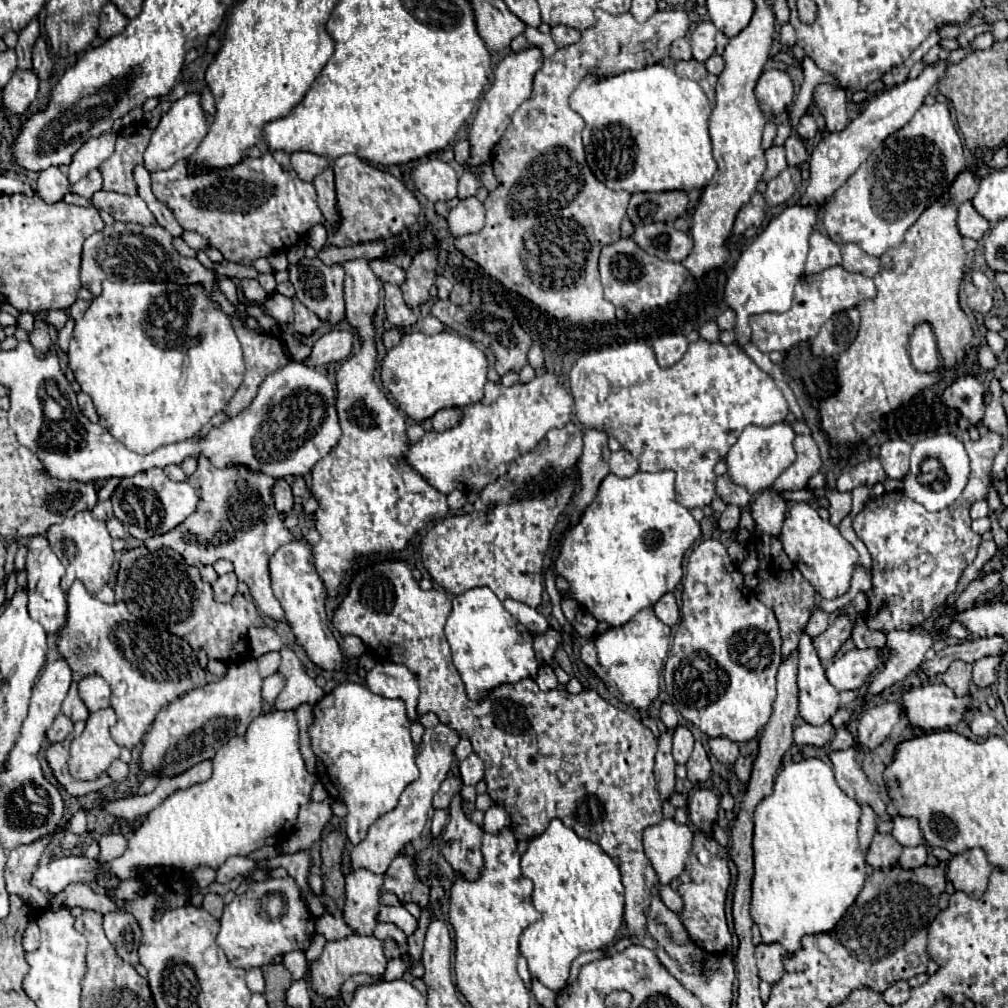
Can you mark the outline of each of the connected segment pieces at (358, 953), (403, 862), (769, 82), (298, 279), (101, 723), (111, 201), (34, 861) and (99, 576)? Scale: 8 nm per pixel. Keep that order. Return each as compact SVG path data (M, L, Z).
M351 934L343 940L327 942L325 950L319 960L311 964L309 976L311 976L311 986L313 990L323 996L323 998L337 998L341 984L351 978L353 974L369 974L373 978L381 978L387 966L387 958L383 954L383 942L377 940L375 936L361 936L361 934Z
M397 856L385 872L383 890L391 890L403 902L415 902L421 908L429 904L429 888L417 878L415 860L411 856Z
M765 70L757 80L755 98L763 112L767 110L773 116L785 112L793 102L793 84L789 74L783 70Z
M303 258L295 266L289 266L291 282L295 286L295 298L307 306L313 314L317 314L323 322L337 324L345 318L345 302L343 302L343 268L339 264L325 266L319 258Z
M103 708L89 714L83 734L71 742L71 776L79 780L95 780L109 768L115 758L119 758L119 746L109 734L115 722L117 716L113 708Z
M99 190L89 198L91 206L109 212L119 222L135 222L135 224L157 224L155 216L149 212L147 204L139 196L127 196L119 192Z
M43 838L29 846L17 846L15 850L11 850L7 866L5 866L7 892L19 896L31 908L41 908L41 910L47 908L49 898L45 898L45 894L31 884L31 874L35 872L39 864L39 856L49 844L49 840L51 838Z
M77 512L73 518L65 518L61 524L51 526L47 530L47 540L67 570L61 580L63 592L67 592L75 580L81 580L91 596L95 596L107 584L113 566L113 538L109 536L103 520L95 520L91 512Z

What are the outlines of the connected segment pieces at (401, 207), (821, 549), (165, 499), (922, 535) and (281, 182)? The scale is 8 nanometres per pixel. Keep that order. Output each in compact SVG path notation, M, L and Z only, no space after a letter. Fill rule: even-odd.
M345 154L333 160L335 172L335 194L337 194L337 214L339 224L335 230L327 232L327 244L351 246L361 242L387 240L403 230L411 228L419 216L417 198L389 172L383 172L355 154Z
M799 502L791 506L783 522L781 542L789 560L795 562L795 568L813 584L815 592L821 594L825 600L843 596L849 590L859 554L829 520L823 520L817 514L811 504Z
M151 468L135 476L121 478L117 488L111 494L111 504L115 516L127 526L129 534L137 540L147 540L155 534L163 534L179 526L189 514L197 510L199 496L187 482L173 482L165 476L161 468Z
M993 430L983 432L977 442L965 444L971 458L971 476L955 504L939 512L927 512L905 492L895 490L871 498L853 518L853 528L873 558L873 590L867 594L869 608L863 616L871 630L889 632L919 626L955 592L961 572L975 560L981 544L981 536L971 530L969 508L973 502L985 500L991 460L1001 450L1001 444L1003 438Z
M271 156L269 162L247 158L231 168L195 174L189 174L187 162L181 160L169 170L153 172L151 180L155 198L173 212L181 228L195 230L235 264L251 266L261 256L283 252L315 224L325 224L313 184L299 180L295 170L283 170Z

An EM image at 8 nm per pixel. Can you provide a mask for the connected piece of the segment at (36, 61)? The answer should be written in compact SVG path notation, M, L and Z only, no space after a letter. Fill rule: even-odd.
M37 38L33 46L33 72L39 76L39 80L45 80L51 76L51 70L53 70L53 62L47 54L47 44L43 38Z

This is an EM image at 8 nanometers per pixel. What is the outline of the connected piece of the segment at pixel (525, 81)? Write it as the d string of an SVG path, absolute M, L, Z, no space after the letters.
M531 46L519 54L509 54L505 60L499 62L495 68L495 80L491 88L483 94L481 106L477 110L477 116L473 120L471 132L469 132L469 142L471 142L471 156L467 158L467 164L473 166L475 170L483 164L491 164L491 150L497 146L501 140L507 124L511 122L513 112L519 108L521 102L525 102L531 96L531 86L533 86L533 74L541 68L543 64L543 54L539 48Z

